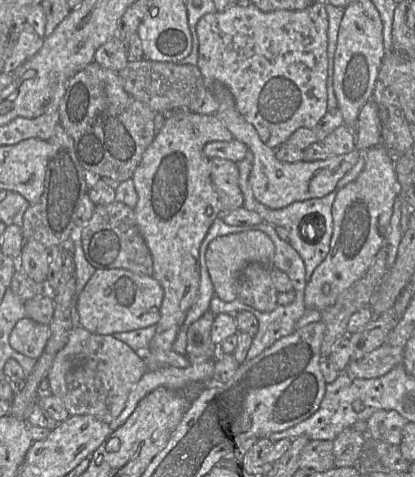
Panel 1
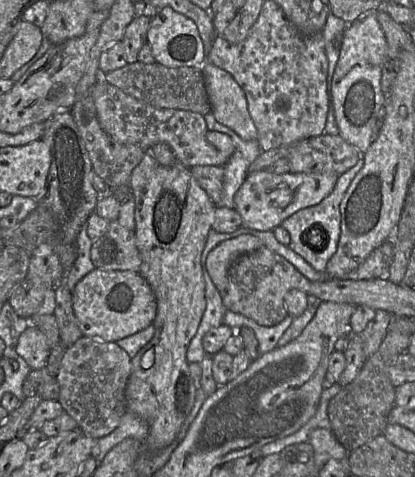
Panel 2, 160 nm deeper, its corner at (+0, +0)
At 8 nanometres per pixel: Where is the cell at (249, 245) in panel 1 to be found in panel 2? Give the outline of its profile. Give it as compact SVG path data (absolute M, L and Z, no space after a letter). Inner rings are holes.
M242 234L236 238L219 243L206 260L207 271L221 297L227 287L227 274L231 264L242 254L265 247L254 235Z

